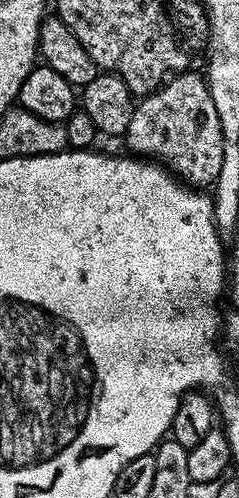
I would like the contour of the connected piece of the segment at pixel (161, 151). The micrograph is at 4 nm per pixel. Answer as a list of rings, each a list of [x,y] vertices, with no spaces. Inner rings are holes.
[[[184,71],[172,76],[154,93],[144,96],[132,108],[123,134],[132,154],[163,164],[191,187],[212,186],[223,160],[223,135],[215,103],[206,80]]]

